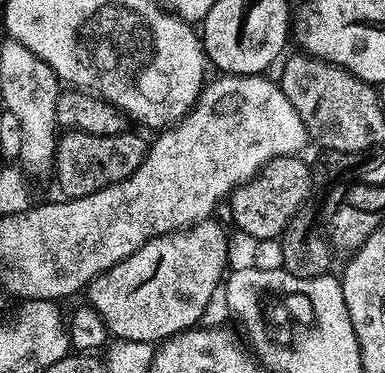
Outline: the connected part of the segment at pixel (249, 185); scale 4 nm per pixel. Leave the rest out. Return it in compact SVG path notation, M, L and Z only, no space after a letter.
M301 155L272 158L251 180L246 181L245 184L238 185L228 197L232 208L233 227L238 227L244 235L251 236L251 241L254 242L279 239L283 230L290 225L291 218L304 207L309 201L306 199L309 198L310 192L312 193L310 164L307 161L302 161L302 159Z

